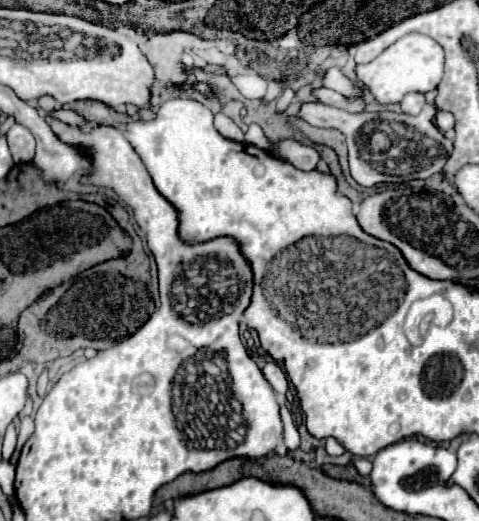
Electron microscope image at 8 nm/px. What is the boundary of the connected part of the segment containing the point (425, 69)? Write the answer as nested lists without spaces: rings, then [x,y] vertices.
[[[411,33],[401,37],[395,45],[385,49],[375,61],[357,65],[357,79],[381,101],[381,103],[399,103],[403,95],[411,91],[427,93],[433,91],[443,77],[443,49],[427,35]]]

